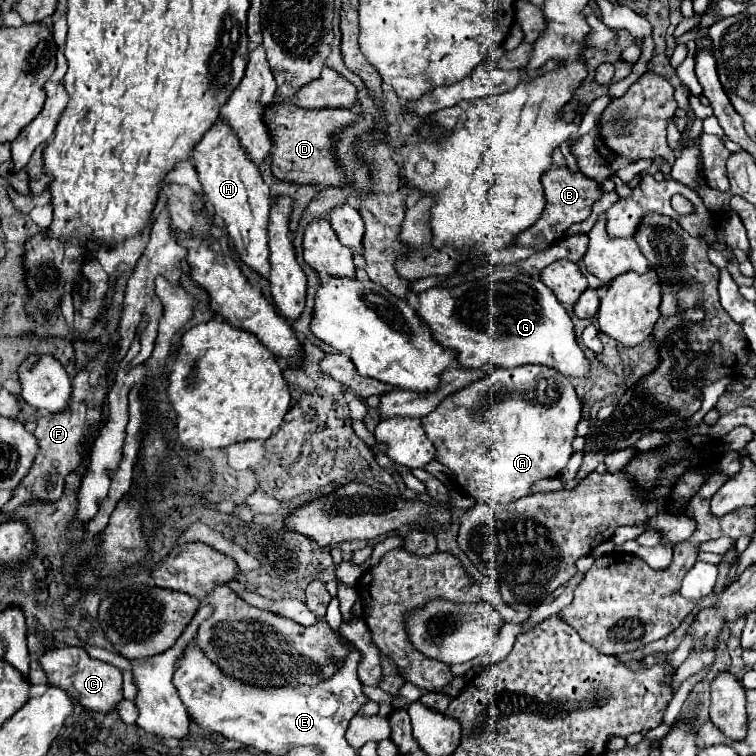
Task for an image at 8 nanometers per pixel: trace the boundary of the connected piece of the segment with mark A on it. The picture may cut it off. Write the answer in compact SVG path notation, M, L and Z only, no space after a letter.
M528 364L528 366L518 366L518 368L496 368L490 376L486 376L482 380L476 380L470 386L466 386L466 388L454 392L452 396L444 398L434 412L430 412L428 416L422 418L422 428L424 428L426 436L436 446L438 462L448 466L456 474L456 480L466 494L470 494L476 502L482 502L482 504L510 504L510 502L516 502L522 496L528 496L532 492L534 482L544 480L544 478L556 478L562 472L562 468L568 464L568 460L572 456L572 440L576 438L576 426L578 426L580 418L582 418L582 404L578 400L578 394L574 390L572 382L554 368Z

